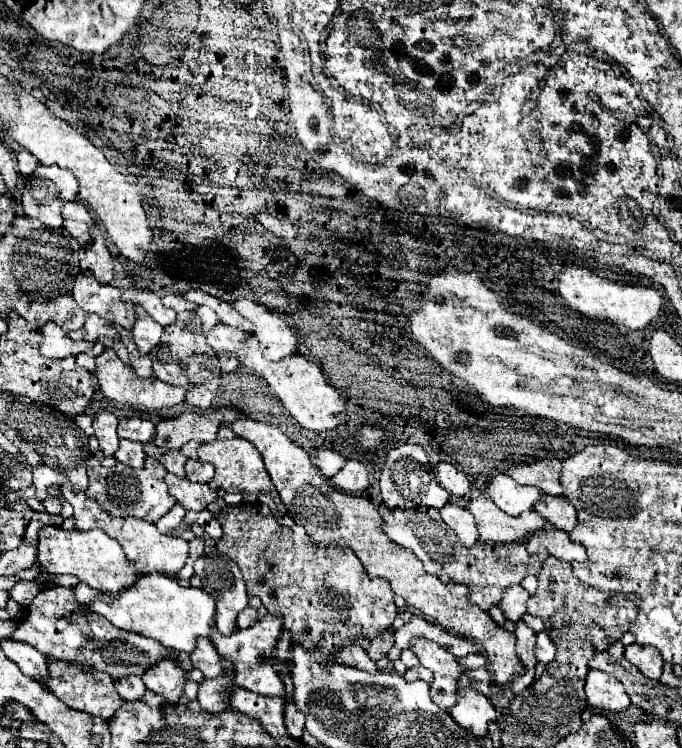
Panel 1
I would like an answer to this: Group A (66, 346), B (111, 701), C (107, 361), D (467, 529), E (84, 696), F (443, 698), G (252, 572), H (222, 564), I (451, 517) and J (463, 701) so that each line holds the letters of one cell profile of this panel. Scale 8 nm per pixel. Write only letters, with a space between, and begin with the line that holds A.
A
B E
C
D I
F
G
H
J

